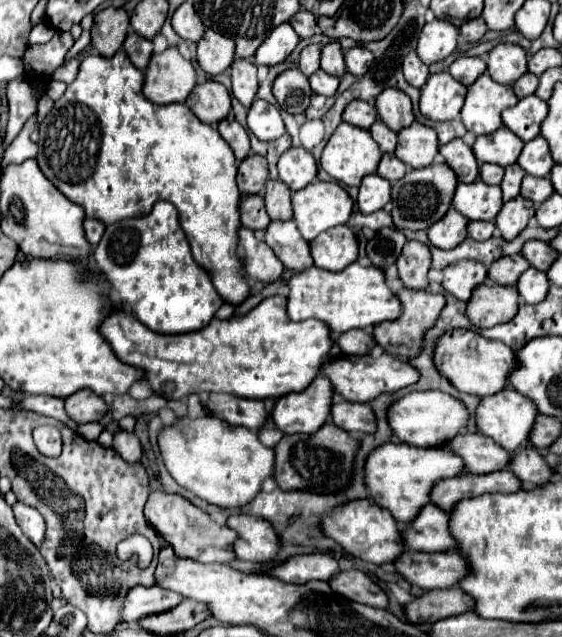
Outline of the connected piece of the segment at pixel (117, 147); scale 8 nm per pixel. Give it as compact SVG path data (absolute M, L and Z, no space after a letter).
M117 51L113 57L109 59L101 59L97 53L91 53L87 55L81 65L79 65L79 73L75 77L73 83L67 85L67 91L63 93L63 97L59 101L55 101L53 109L49 111L49 115L41 121L39 125L39 141L37 141L37 147L39 147L39 153L35 157L39 169L43 171L43 175L73 203L81 205L87 213L87 217L93 217L93 219L99 219L103 221L105 225L113 223L113 221L121 221L121 219L131 219L131 217L141 217L141 215L147 215L151 211L151 205L155 201L169 201L177 207L179 211L179 223L187 235L187 241L191 245L191 253L195 257L197 263L201 263L211 275L213 275L213 285L215 289L219 291L219 295L227 301L227 303L233 303L233 305L239 305L247 299L249 295L249 285L245 281L245 273L241 269L241 257L239 257L239 251L237 251L237 229L239 229L239 209L237 209L237 201L241 197L239 189L237 189L237 183L235 183L235 175L237 175L237 159L233 157L233 151L229 149L229 145L225 143L225 139L221 139L221 135L217 133L215 127L207 125L207 123L201 123L193 111L189 111L189 107L185 103L171 103L171 105L157 105L157 103L151 103L145 95L143 95L143 71L137 69L125 51Z

